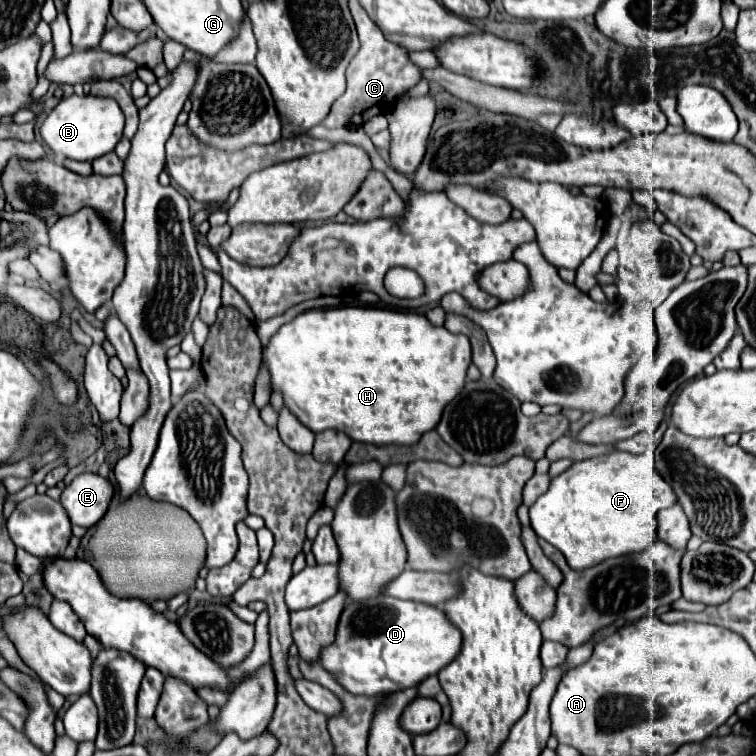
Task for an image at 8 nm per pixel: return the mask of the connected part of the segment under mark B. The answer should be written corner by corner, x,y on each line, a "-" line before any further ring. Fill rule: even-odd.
68,96
62,98
60,104
48,114
44,120
40,134
44,138
44,144
54,152
56,158
72,158
72,160
94,160
98,156
104,156
114,150
114,146
120,142
124,130
124,112
112,98
104,96

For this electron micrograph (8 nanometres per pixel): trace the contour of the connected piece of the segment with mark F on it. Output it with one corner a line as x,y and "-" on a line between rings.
610,452
604,456
574,462
566,472
556,476
546,494
542,494
530,508
530,524
534,532
556,546
574,570
596,566
608,558
644,552
658,538
658,510
670,508
676,502
674,490
656,472
654,454

